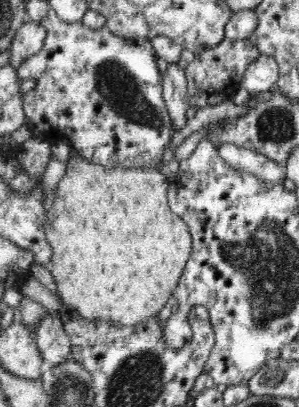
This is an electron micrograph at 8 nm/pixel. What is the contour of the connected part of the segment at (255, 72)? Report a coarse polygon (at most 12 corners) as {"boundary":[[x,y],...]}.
{"boundary":[[261,54],[249,65],[241,85],[265,93],[279,80],[278,64]]}

